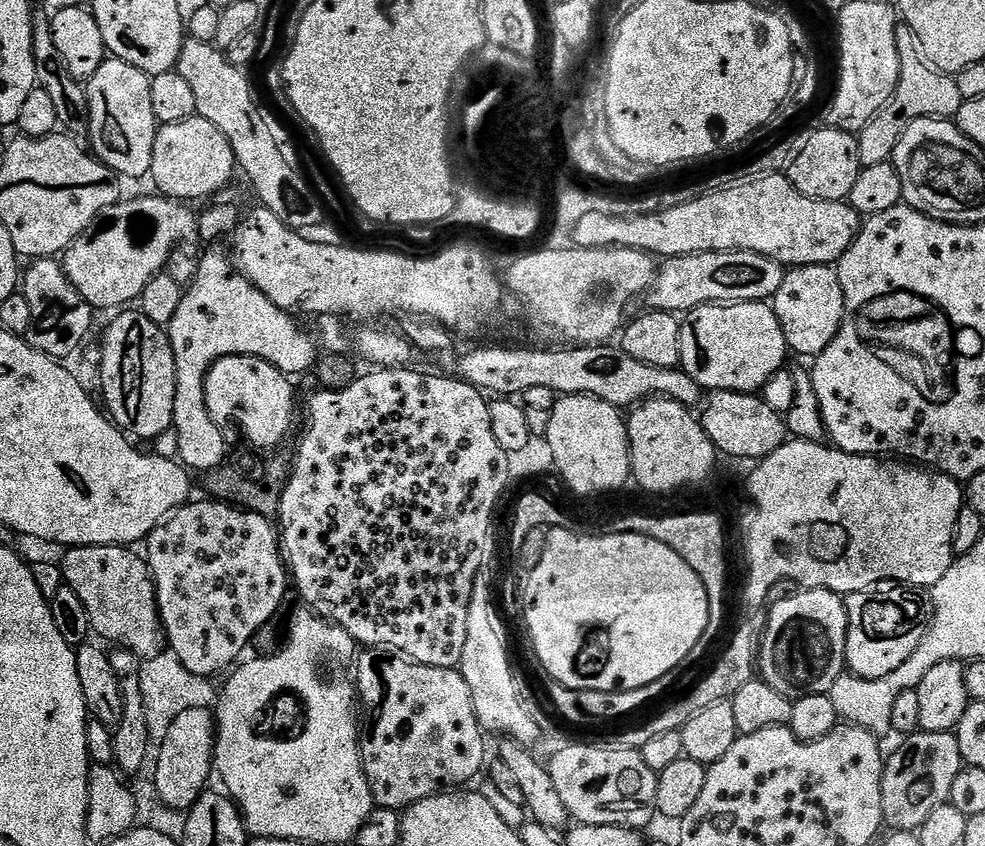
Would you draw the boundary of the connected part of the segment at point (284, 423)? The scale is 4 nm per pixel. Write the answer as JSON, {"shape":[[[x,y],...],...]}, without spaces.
{"shape":[[[227,356],[212,367],[206,378],[206,406],[210,410],[210,418],[214,418],[221,430],[241,428],[245,438],[254,447],[272,450],[283,445],[280,443],[284,435],[292,428],[292,415],[296,412],[296,396],[292,393],[292,384],[293,381],[270,362],[259,360],[256,356]]]}

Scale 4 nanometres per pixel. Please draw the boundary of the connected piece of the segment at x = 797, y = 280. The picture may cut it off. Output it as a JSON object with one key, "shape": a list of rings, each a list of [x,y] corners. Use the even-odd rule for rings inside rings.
{"shape":[[[819,264],[805,268],[788,268],[782,278],[782,286],[778,286],[776,295],[771,297],[770,307],[775,312],[778,322],[782,326],[782,334],[786,338],[789,349],[800,356],[815,358],[820,356],[834,342],[838,330],[844,321],[844,295],[840,273],[835,267]]]}

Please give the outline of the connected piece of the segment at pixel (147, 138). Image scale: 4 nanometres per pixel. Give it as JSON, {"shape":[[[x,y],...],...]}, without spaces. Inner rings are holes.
{"shape":[[[106,58],[102,66],[86,81],[88,93],[88,119],[87,139],[92,140],[91,151],[97,160],[101,160],[108,168],[116,173],[117,177],[144,176],[152,171],[154,158],[154,138],[158,127],[154,118],[154,110],[150,103],[150,78],[138,66],[130,66],[130,62],[122,62],[115,58]]]}

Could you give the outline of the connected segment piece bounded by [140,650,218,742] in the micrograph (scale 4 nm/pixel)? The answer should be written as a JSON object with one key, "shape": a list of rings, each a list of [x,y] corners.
{"shape":[[[165,650],[153,660],[143,661],[140,665],[140,689],[142,690],[142,706],[146,714],[146,726],[149,737],[159,742],[166,738],[166,730],[174,726],[174,718],[185,710],[195,708],[211,709],[217,703],[218,692],[212,689],[213,681],[206,676],[190,674],[182,662],[178,662],[171,650]]]}

